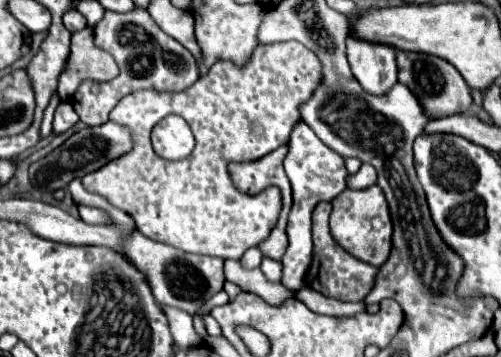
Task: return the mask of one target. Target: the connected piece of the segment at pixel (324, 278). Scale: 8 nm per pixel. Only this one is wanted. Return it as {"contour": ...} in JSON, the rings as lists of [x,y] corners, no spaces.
{"contour":[[[326,201],[318,203],[316,209],[312,211],[314,251],[312,251],[312,263],[310,263],[308,271],[306,271],[304,283],[308,287],[312,287],[314,291],[326,295],[326,297],[334,297],[334,299],[340,299],[340,301],[362,301],[368,295],[368,291],[372,289],[378,267],[368,265],[368,263],[360,261],[360,259],[352,257],[340,245],[336,245],[336,241],[330,235],[328,215],[330,215],[330,203],[326,203]]]}

